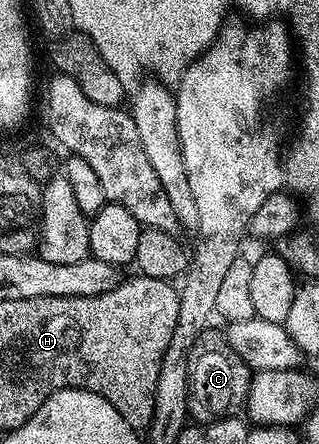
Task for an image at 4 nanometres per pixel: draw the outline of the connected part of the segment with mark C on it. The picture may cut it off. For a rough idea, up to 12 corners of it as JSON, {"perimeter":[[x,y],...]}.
{"perimeter":[[222,332],[189,354],[190,416],[210,423],[246,406],[252,369]]}

